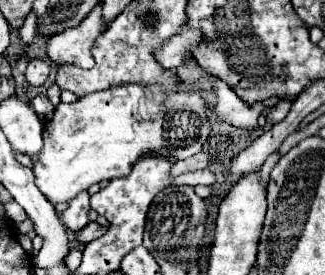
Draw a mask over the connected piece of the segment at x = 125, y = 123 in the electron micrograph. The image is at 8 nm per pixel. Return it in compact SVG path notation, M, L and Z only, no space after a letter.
M179 78L177 82L179 82L177 90L173 92L165 92L159 86L121 84L121 86L113 86L113 88L77 98L71 104L61 102L55 108L53 118L45 122L43 150L37 156L33 156L35 182L37 182L37 188L45 194L45 198L53 204L69 202L79 192L91 188L93 184L99 184L101 180L113 180L113 178L127 176L133 170L135 162L151 154L165 156L177 162L177 160L185 160L201 152L203 144L207 144L209 134L211 134L209 104L203 98L203 90L199 86L185 84Z

